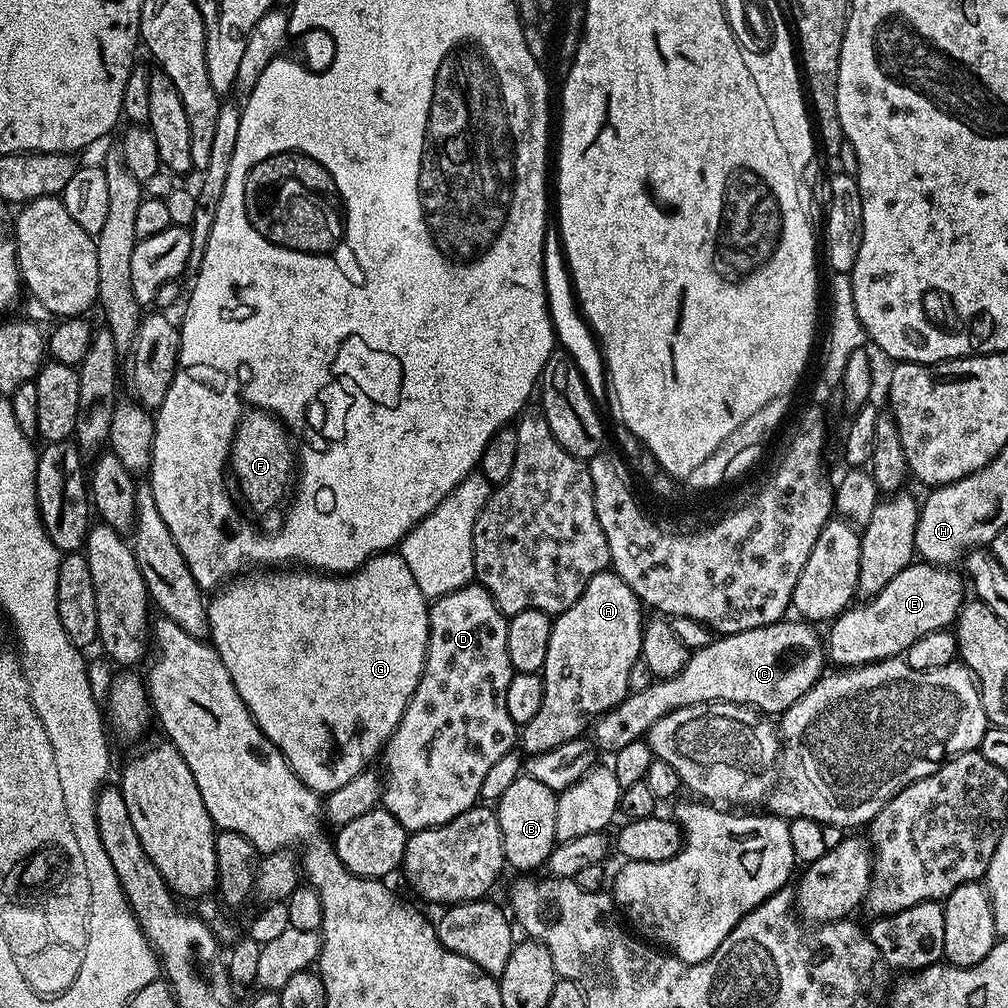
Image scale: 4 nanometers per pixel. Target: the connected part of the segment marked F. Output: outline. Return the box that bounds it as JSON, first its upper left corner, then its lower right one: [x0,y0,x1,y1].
[230,410,294,512]

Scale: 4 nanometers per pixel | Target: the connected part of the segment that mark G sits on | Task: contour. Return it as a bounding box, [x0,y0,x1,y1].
[207,550,430,794]

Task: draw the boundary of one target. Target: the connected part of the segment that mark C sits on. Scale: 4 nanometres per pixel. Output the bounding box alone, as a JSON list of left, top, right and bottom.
[594,618,826,754]

